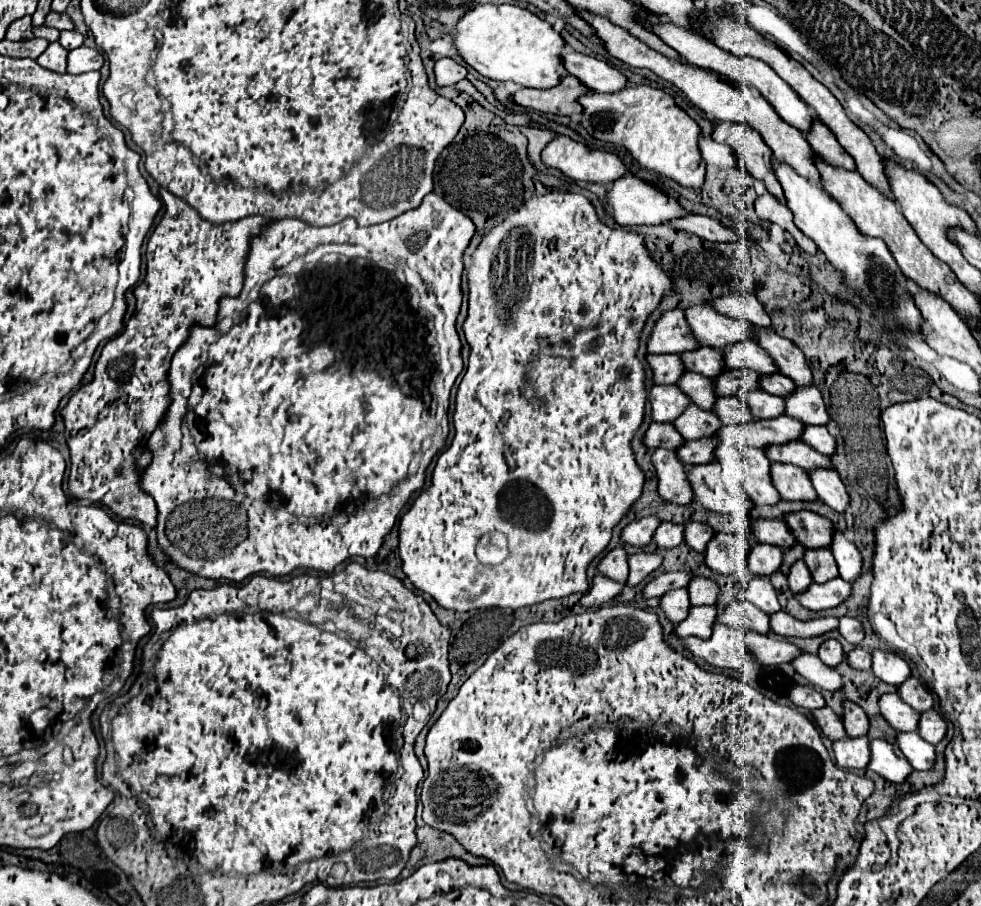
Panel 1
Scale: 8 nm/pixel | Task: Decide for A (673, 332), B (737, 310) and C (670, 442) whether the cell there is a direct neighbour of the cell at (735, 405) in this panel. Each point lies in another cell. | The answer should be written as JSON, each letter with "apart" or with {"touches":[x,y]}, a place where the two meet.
{"A":"apart","B":"apart","C":"apart"}

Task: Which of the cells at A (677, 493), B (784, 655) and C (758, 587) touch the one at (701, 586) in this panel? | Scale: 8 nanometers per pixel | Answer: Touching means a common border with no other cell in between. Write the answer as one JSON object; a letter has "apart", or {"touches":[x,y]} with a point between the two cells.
{"A":"apart","B":"apart","C":"apart"}

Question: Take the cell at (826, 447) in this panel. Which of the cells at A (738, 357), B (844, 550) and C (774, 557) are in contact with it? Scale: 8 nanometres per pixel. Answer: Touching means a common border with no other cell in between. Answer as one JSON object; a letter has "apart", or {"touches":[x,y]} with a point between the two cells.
{"A":"apart","B":"apart","C":"apart"}

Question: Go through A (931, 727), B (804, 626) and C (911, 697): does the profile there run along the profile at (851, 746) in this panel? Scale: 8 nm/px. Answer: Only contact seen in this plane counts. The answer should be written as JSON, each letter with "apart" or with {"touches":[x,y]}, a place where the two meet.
{"A":"apart","B":"apart","C":"apart"}

